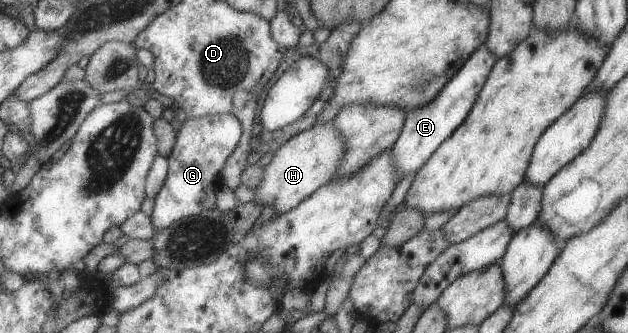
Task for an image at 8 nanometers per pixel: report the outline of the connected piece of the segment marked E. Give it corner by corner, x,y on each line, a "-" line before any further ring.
485,43
479,45
468,59
464,60
463,66
440,88
431,102
405,113
401,132
391,147
391,158
399,179
407,173
415,173
436,147
466,119
495,60
495,55
485,46

